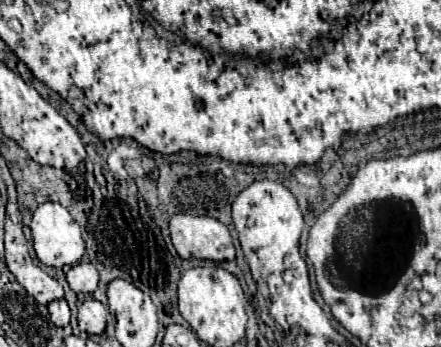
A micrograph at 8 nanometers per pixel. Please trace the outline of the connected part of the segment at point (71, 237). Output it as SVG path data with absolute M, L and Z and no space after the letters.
M45 202L41 204L31 220L31 232L33 232L33 248L37 258L47 264L47 266L71 266L75 262L81 260L81 256L85 254L85 242L81 238L81 228L79 224L73 220L73 216L57 202Z

